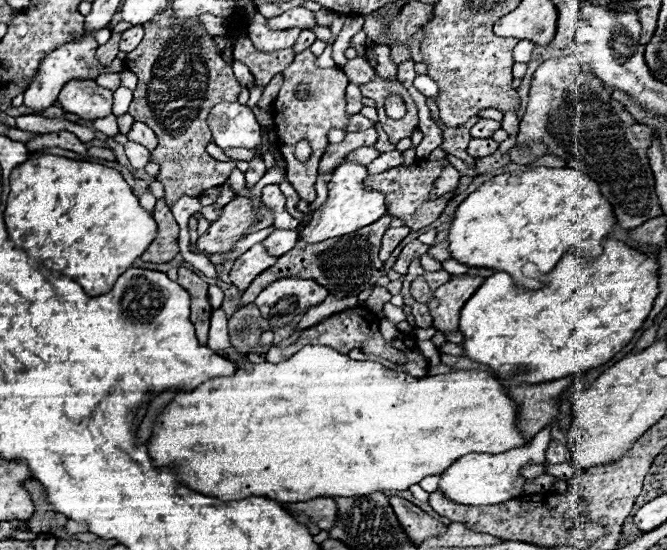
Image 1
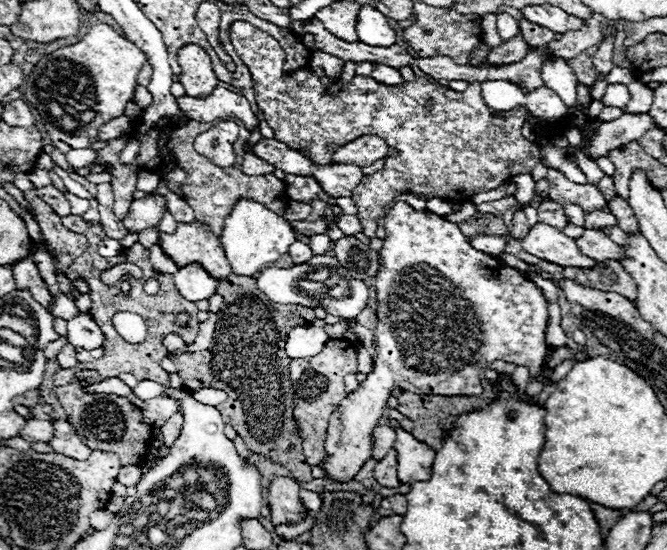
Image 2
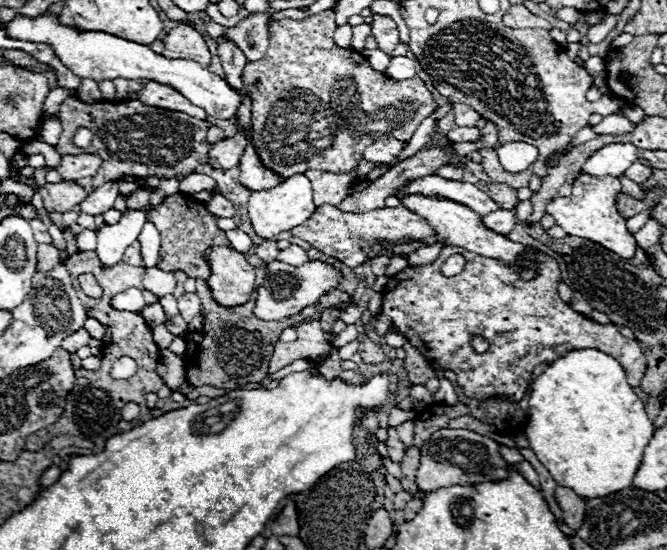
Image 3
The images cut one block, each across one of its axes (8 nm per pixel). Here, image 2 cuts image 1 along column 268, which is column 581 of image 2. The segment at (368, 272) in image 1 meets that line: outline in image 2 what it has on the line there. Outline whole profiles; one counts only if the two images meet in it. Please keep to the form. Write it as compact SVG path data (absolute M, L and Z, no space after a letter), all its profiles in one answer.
M616 260L598 262L592 268L566 266L562 276L578 280L580 284L586 284L586 286L592 286L604 292L618 292L626 296L630 302L636 300L636 284L632 282L630 274L622 268L622 264Z

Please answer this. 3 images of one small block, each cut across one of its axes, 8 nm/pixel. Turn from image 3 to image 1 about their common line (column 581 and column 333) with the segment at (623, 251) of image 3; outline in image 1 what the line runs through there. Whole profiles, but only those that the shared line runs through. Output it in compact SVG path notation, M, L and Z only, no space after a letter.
M358 162L342 164L334 170L332 180L328 182L328 200L322 204L316 212L312 212L312 220L300 230L300 240L306 240L310 244L336 238L342 234L350 234L358 228L364 228L372 222L376 222L380 216L386 214L384 194L378 190L364 188L364 180L368 178L368 168Z

